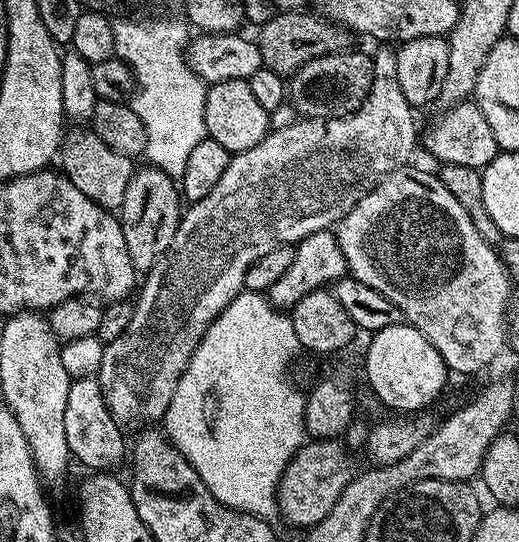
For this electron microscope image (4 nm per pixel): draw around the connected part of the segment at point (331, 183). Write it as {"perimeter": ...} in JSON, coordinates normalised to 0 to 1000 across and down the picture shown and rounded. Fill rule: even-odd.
{"perimeter":[[[755,90],[732,92],[740,94],[723,96],[721,101],[713,172],[705,179],[701,192],[682,210],[661,212],[649,220],[588,220],[578,216],[572,218],[566,231],[559,231],[559,238],[518,240],[513,255],[497,260],[497,268],[489,268],[489,275],[453,280],[443,304],[435,304],[435,319],[428,319],[426,330],[420,332],[420,341],[412,341],[412,349],[405,349],[405,356],[397,356],[397,363],[389,363],[389,371],[368,376],[349,395],[347,413],[335,430],[335,445],[328,445],[328,459],[320,459],[320,467],[312,467],[308,480],[276,509],[274,528],[258,552],[254,590],[250,600],[243,600],[243,614],[235,614],[235,622],[212,629],[197,651],[197,673],[189,686],[189,697],[197,710],[197,732],[220,769],[220,777],[229,780],[233,790],[247,792],[252,780],[301,784],[314,775],[320,755],[328,747],[328,732],[335,732],[335,718],[343,718],[343,703],[351,696],[358,673],[366,673],[366,659],[374,651],[382,629],[389,629],[397,607],[424,583],[428,570],[435,570],[435,563],[443,559],[451,546],[470,535],[474,496],[482,496],[482,489],[489,489],[489,482],[497,482],[497,474],[513,474],[513,467],[520,467],[520,459],[536,459],[549,452],[568,452],[580,441],[597,437],[597,430],[634,424],[642,415],[655,410],[655,402],[661,397],[674,393],[674,386],[682,386],[686,373],[707,352],[726,345],[746,323],[773,314],[792,295],[786,292],[792,290],[794,277],[805,271],[802,220],[794,214],[800,212],[798,199],[788,194],[780,175],[775,173],[775,157],[767,157],[763,94]]]}

